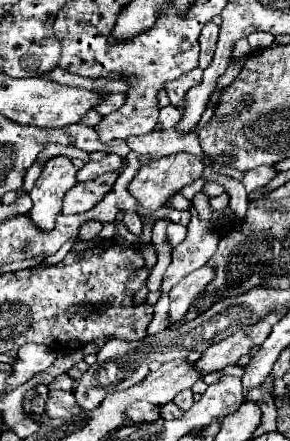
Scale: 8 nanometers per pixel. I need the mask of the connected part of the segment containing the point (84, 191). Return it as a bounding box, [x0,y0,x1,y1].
[63,171,117,213]

